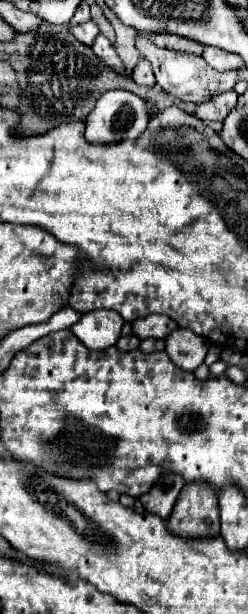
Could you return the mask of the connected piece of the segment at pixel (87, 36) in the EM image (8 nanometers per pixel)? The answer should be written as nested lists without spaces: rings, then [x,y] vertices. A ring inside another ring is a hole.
[[[93,19],[85,21],[83,25],[71,25],[69,23],[69,31],[75,35],[77,41],[85,43],[85,45],[91,45],[95,41],[95,37],[99,35],[99,29],[97,29],[97,23]]]

